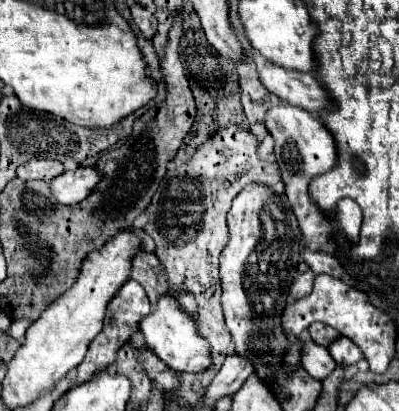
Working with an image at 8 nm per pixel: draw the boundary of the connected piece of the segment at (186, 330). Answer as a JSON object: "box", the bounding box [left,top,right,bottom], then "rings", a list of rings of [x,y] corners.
{"box":[139,297,211,373],"rings":[[[171,297],[159,299],[157,307],[153,307],[153,311],[141,321],[139,329],[145,335],[147,347],[161,361],[165,361],[171,369],[181,371],[181,373],[201,373],[211,367],[211,347],[209,347],[207,339],[199,337],[199,331],[193,325],[193,321],[189,321],[187,313],[183,313],[175,305],[175,301],[171,301]]]}

